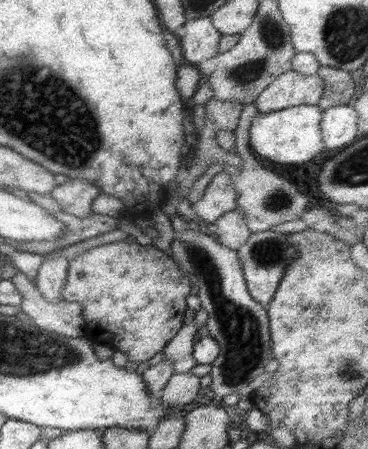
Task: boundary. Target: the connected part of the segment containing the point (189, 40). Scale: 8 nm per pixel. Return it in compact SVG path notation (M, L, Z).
M210 16L184 22L183 29L185 36L178 38L183 63L195 66L202 60L216 56L221 35L213 28Z

